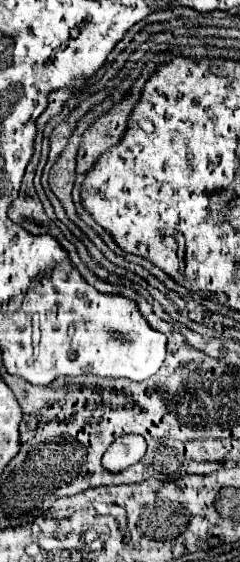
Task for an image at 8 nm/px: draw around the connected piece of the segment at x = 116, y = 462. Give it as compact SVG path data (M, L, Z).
M122 435L118 437L104 453L102 465L110 473L120 473L130 465L138 463L146 453L146 441L140 435Z

